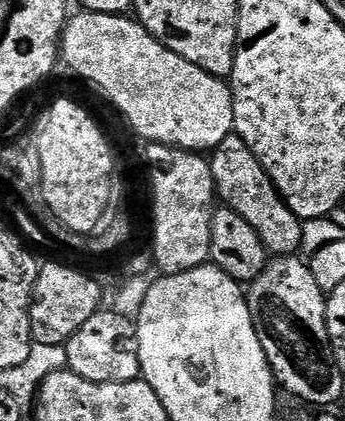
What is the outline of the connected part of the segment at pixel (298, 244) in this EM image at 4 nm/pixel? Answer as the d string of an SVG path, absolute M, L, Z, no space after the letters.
M229 134L220 145L212 151L208 158L212 180L217 197L223 207L235 210L260 236L267 251L274 256L294 256L302 250L302 223L303 219L297 218L286 207L278 189L272 184L268 172L256 160L252 148L244 144L239 134Z

